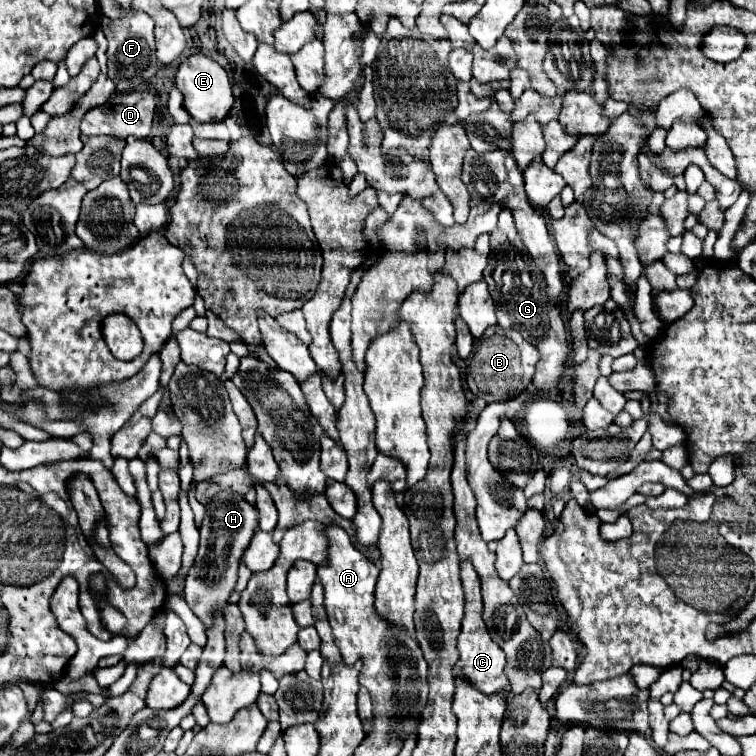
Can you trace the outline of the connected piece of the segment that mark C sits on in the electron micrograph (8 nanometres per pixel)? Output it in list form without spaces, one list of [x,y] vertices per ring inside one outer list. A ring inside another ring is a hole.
[[[463,561],[461,563],[461,583],[463,583],[463,591],[465,591],[465,617],[463,617],[463,627],[461,627],[461,635],[459,635],[459,665],[453,671],[455,677],[465,677],[467,681],[471,681],[471,685],[475,689],[479,689],[485,695],[493,695],[497,691],[509,691],[509,681],[503,673],[505,667],[505,653],[499,649],[499,645],[495,645],[491,641],[491,635],[483,623],[483,603],[481,603],[481,583],[477,579],[477,573],[471,567],[471,561]]]

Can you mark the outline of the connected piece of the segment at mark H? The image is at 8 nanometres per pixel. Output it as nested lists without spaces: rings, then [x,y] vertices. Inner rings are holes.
[[[219,491],[213,501],[205,505],[205,509],[205,519],[199,525],[199,553],[185,579],[185,601],[191,611],[209,627],[213,623],[213,613],[223,611],[227,597],[237,583],[239,559],[243,557],[243,551],[249,547],[249,541],[257,529],[257,509],[249,505],[243,495],[233,491]]]

